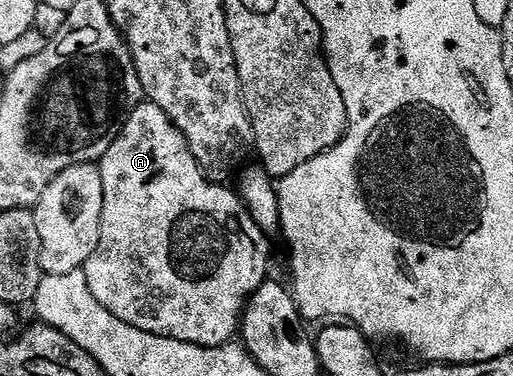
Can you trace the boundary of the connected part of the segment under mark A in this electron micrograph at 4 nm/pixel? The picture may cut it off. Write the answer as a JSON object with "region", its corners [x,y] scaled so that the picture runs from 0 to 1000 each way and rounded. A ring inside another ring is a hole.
{"region":[[[279,271],[261,293],[248,316],[244,332],[238,335],[234,356],[224,367],[224,378],[216,388],[216,399],[209,399],[209,410],[193,431],[197,471],[201,473],[201,580],[197,582],[197,620],[193,622],[193,654],[185,654],[185,676],[177,676],[177,686],[164,707],[166,737],[170,739],[170,761],[177,761],[177,782],[185,782],[185,803],[193,803],[193,814],[201,814],[209,824],[216,824],[216,835],[224,835],[224,846],[232,846],[232,856],[248,856],[248,867],[263,867],[263,878],[279,878],[287,888],[302,888],[318,899],[341,899],[349,910],[365,910],[378,915],[390,926],[427,926],[433,915],[448,912],[464,891],[470,870],[470,832],[478,827],[480,809],[485,806],[485,790],[497,771],[505,771],[505,761],[520,745],[524,723],[524,644],[526,630],[517,622],[505,598],[497,590],[497,580],[489,580],[489,569],[481,559],[481,548],[472,537],[470,524],[462,519],[452,497],[441,495],[437,487],[415,487],[396,463],[396,452],[384,436],[384,423],[372,410],[368,383],[357,367],[357,356],[337,327],[333,314],[326,314],[326,303],[318,303],[318,293],[310,293],[310,282]]]}

